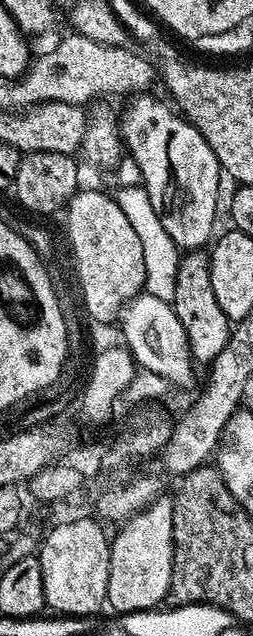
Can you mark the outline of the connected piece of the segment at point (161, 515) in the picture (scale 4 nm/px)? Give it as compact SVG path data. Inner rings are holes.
M160 495L148 508L142 508L118 529L111 540L109 554L109 586L107 604L118 614L135 613L158 609L167 599L167 591L173 578L173 499L170 495Z

